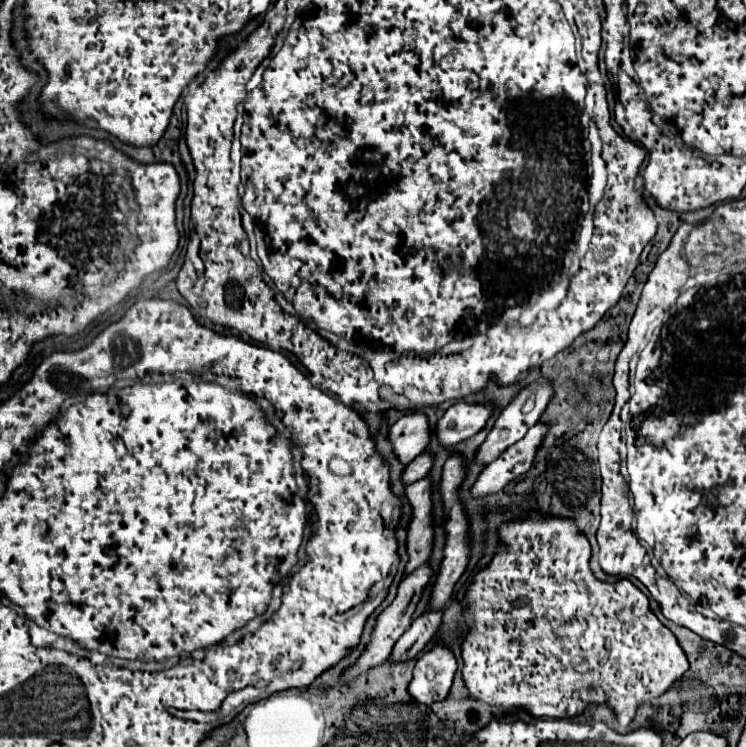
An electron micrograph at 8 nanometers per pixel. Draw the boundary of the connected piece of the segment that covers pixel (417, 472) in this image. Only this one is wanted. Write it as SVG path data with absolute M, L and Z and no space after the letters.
M424 451L422 455L418 455L418 457L406 467L406 471L404 471L404 483L410 485L410 483L414 483L414 481L418 481L418 479L424 479L424 477L430 473L432 465L434 465L434 453Z

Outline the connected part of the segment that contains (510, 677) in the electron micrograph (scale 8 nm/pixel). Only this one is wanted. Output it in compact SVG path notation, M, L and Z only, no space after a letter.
M530 513L530 517L524 521L516 519L516 521L500 525L498 535L504 541L504 547L500 549L500 553L492 559L492 563L486 569L476 573L474 583L470 585L468 595L466 595L468 609L464 615L470 623L474 621L474 627L470 627L470 633L462 643L462 659L464 659L462 675L464 675L464 683L466 683L466 689L470 691L472 699L484 701L488 705L520 705L534 717L558 717L558 719L580 715L584 711L584 707L590 703L598 703L598 705L606 703L616 711L620 727L628 727L630 721L634 719L636 707L642 701L660 697L676 679L680 679L686 673L686 669L688 669L686 655L678 647L678 641L668 631L668 627L664 627L658 621L658 617L648 609L648 597L638 587L634 587L628 579L622 579L618 583L602 583L592 575L592 571L588 567L588 559L590 559L588 541L584 539L584 535L578 533L578 527L572 519L554 521L554 517Z

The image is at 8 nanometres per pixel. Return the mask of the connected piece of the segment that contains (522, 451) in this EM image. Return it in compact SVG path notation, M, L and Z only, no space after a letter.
M538 421L534 427L530 427L524 439L510 445L496 461L486 465L486 469L480 473L478 481L472 487L472 495L482 497L488 493L502 491L514 477L524 475L532 467L538 447L542 445L546 433L546 423Z

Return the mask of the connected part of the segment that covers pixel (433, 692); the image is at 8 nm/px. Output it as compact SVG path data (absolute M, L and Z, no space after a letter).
M438 637L436 645L416 661L410 695L414 695L418 703L426 705L446 699L452 687L456 667L458 663L452 649L448 649L442 637Z

